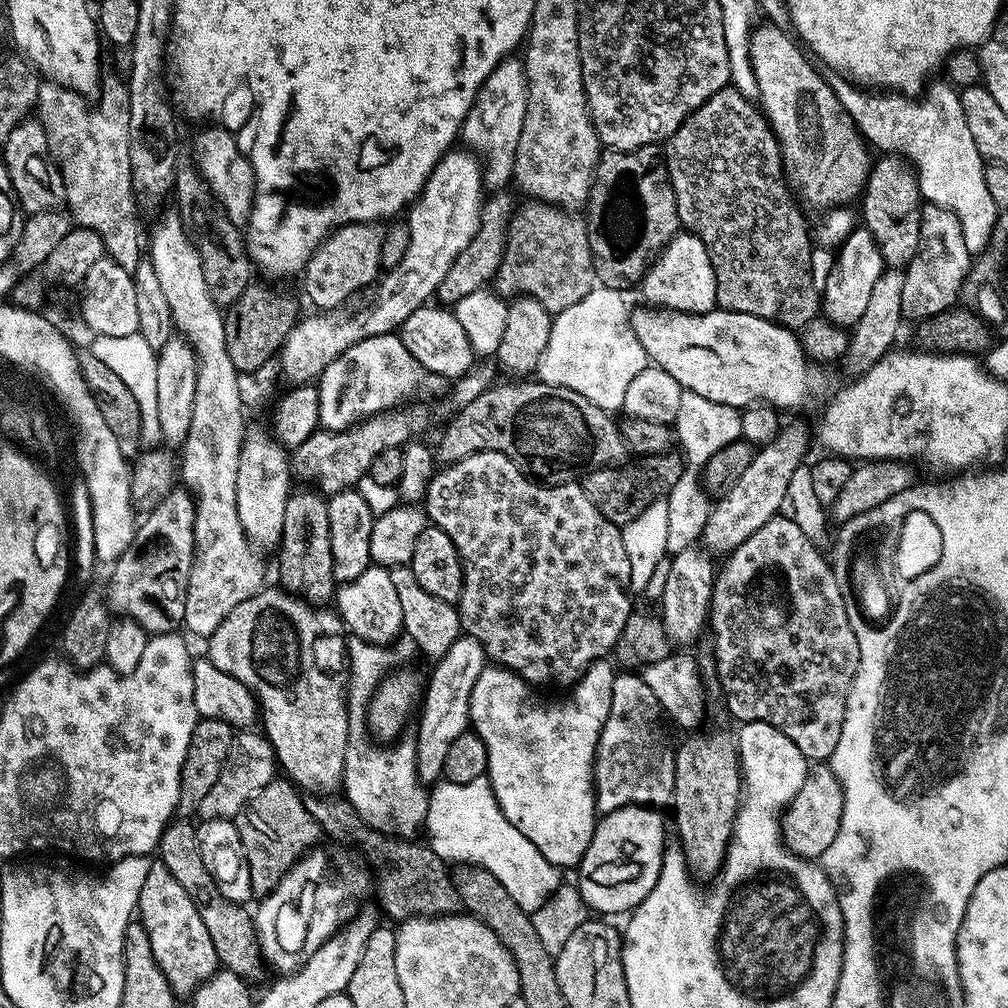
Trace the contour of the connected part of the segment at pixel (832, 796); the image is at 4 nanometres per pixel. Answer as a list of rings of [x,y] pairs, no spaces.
[[[813,767],[804,780],[802,790],[798,790],[796,797],[782,813],[784,843],[795,856],[801,856],[803,860],[819,861],[838,834],[843,809],[844,791],[839,778],[832,773],[831,767]]]

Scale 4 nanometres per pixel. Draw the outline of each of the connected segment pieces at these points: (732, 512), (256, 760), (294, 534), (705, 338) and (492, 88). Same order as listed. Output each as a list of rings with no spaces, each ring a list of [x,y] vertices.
[[[785,423],[779,434],[757,451],[750,466],[746,466],[742,478],[738,478],[738,482],[734,482],[734,486],[730,486],[730,490],[711,505],[702,537],[705,549],[713,553],[730,554],[742,542],[746,542],[746,538],[750,538],[754,530],[766,526],[770,518],[780,515],[782,498],[786,496],[786,485],[794,470],[805,463],[808,436],[810,440],[809,425],[807,428],[804,424]]]
[[[256,730],[237,731],[230,742],[222,774],[218,774],[218,782],[214,782],[214,786],[210,786],[209,792],[206,793],[206,798],[202,798],[198,809],[199,815],[206,820],[231,820],[239,817],[245,804],[253,800],[271,780],[277,779],[277,776],[276,754],[267,736]]]
[[[311,487],[301,488],[304,488],[301,492],[293,491],[286,502],[286,518],[282,521],[282,538],[278,545],[279,583],[285,592],[307,600],[309,604],[324,606],[333,599],[338,587],[334,578],[334,558],[330,554],[328,501]]]
[[[643,306],[631,309],[632,328],[649,361],[655,367],[666,370],[670,378],[680,383],[685,392],[702,394],[710,402],[722,402],[731,408],[745,409],[763,402],[773,409],[800,408],[812,400],[820,388],[817,365],[802,350],[800,337],[791,328],[741,312],[676,312],[663,306]]]
[[[520,58],[502,61],[476,92],[476,100],[464,119],[462,140],[469,144],[465,145],[482,161],[485,189],[502,190],[513,181],[514,154],[518,150],[522,122],[526,118],[527,101],[528,79],[524,77],[524,62]]]

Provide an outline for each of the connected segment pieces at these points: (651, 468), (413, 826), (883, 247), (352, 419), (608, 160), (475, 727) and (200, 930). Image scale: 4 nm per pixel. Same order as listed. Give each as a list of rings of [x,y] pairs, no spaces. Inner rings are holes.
[[[672,450],[663,456],[646,456],[639,461],[637,468],[629,466],[609,466],[596,468],[582,478],[584,493],[598,506],[598,510],[610,523],[623,526],[629,524],[650,502],[667,497],[668,491],[682,478],[686,461],[679,451]]]
[[[403,631],[392,640],[391,647],[397,648],[392,652],[392,648],[387,645],[372,644],[365,639],[351,635],[348,639],[348,709],[350,715],[348,718],[348,747],[350,749],[350,770],[356,773],[358,786],[346,792],[346,799],[351,802],[355,810],[360,815],[360,819],[365,824],[370,824],[375,832],[381,832],[384,835],[394,835],[399,839],[417,839],[423,831],[426,814],[429,813],[429,789],[421,785],[417,778],[416,764],[416,740],[413,735],[406,734],[399,737],[391,746],[384,747],[379,743],[373,742],[368,731],[367,724],[367,706],[372,700],[380,681],[395,669],[401,662],[406,662],[413,653],[417,653],[417,646],[414,638],[409,632]]]
[[[884,154],[881,160],[869,169],[868,180],[860,198],[860,216],[863,227],[867,229],[879,248],[885,265],[903,269],[913,260],[921,240],[921,210],[923,201],[920,195],[915,169],[895,154]]]
[[[397,333],[376,335],[350,346],[318,377],[319,420],[325,431],[340,432],[374,413],[388,411],[446,388],[445,377],[435,375],[407,350]]]
[[[647,144],[634,149],[633,152],[601,151],[596,173],[592,175],[592,188],[588,191],[587,212],[588,241],[597,281],[608,288],[621,290],[628,290],[631,284],[632,287],[639,285],[653,260],[682,228],[661,145]]]
[[[611,659],[595,660],[583,678],[571,685],[569,696],[561,700],[544,700],[539,704],[532,697],[533,685],[516,672],[509,668],[486,666],[482,674],[478,674],[478,682],[474,682],[474,690],[470,692],[470,728],[482,738],[482,742],[486,742],[486,775],[502,814],[506,814],[510,826],[522,830],[522,834],[542,850],[542,858],[546,858],[546,862],[561,870],[575,869],[590,846],[590,838],[594,838],[598,813],[592,767],[602,726],[610,714],[610,698],[614,698],[617,674]]]
[[[153,862],[146,874],[146,882],[142,882],[138,920],[144,925],[146,934],[150,934],[154,962],[158,962],[162,974],[166,974],[166,982],[170,982],[177,997],[191,997],[218,970],[220,959],[214,950],[214,942],[210,942],[206,925],[202,923],[202,918],[198,918],[192,896],[182,890],[180,883],[162,863]]]

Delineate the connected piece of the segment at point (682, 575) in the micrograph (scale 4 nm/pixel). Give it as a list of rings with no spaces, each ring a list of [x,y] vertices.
[[[700,546],[686,548],[672,556],[670,574],[666,578],[666,590],[662,590],[662,598],[658,602],[658,615],[673,645],[692,644],[703,632],[705,635],[714,583],[714,567],[712,568],[711,558],[713,559]]]

